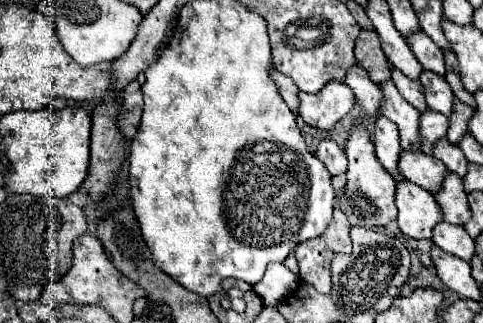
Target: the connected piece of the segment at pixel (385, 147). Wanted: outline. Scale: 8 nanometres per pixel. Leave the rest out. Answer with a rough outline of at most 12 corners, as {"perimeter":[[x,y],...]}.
{"perimeter":[[386,117],[376,119],[376,157],[394,181],[398,171],[398,127]]}

